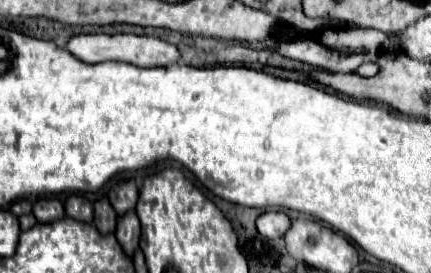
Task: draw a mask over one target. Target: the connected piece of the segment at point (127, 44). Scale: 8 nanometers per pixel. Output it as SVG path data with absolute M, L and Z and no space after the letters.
M79 34L73 36L67 42L67 50L79 58L81 62L87 64L97 64L97 62L105 62L105 60L121 60L121 62L129 62L135 66L145 66L145 68L159 68L159 66L169 66L175 60L179 60L181 52L175 44L163 42L159 38L151 38L151 36L135 36L135 34Z

